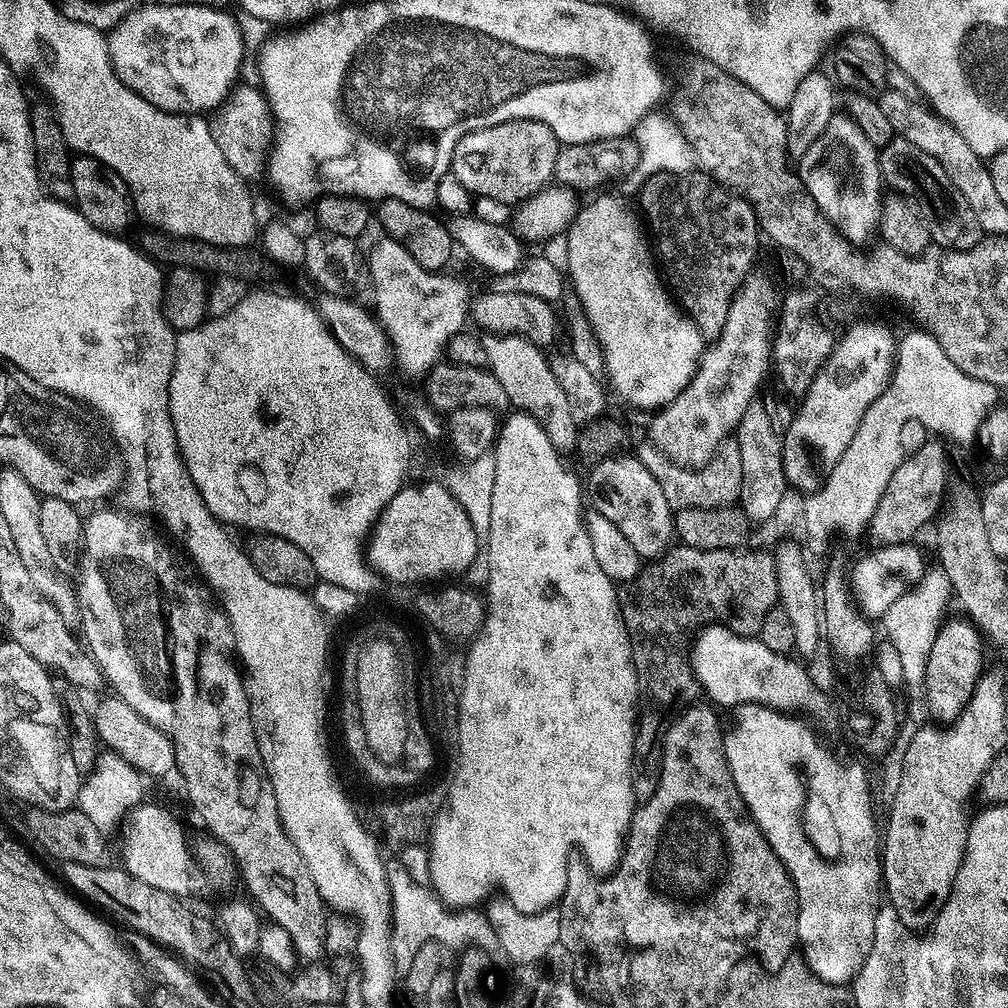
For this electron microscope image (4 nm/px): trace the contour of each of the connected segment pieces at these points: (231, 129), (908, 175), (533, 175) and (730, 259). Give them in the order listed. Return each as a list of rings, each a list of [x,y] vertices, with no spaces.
[[[233,87],[225,97],[224,103],[211,113],[210,123],[214,142],[218,142],[218,150],[222,150],[222,158],[231,166],[235,175],[245,181],[252,182],[256,175],[265,169],[266,159],[274,139],[274,121],[272,108],[268,99],[259,87]]]
[[[893,138],[886,147],[879,149],[880,170],[883,183],[890,186],[895,193],[916,195],[915,203],[926,226],[929,228],[931,243],[937,248],[950,250],[970,250],[979,240],[984,239],[985,233],[974,218],[974,210],[970,210],[970,202],[962,198],[962,190],[950,182],[946,170],[942,170],[930,154],[922,154],[914,142],[906,142]]]
[[[507,120],[498,126],[466,133],[458,146],[454,146],[450,172],[473,197],[485,196],[486,199],[497,200],[500,204],[516,206],[553,183],[554,162],[558,162],[561,147],[559,138],[554,130],[550,130],[550,126],[537,120]]]
[[[703,170],[654,174],[641,186],[638,199],[639,211],[650,229],[650,236],[662,266],[670,266],[670,284],[676,284],[676,289],[672,291],[675,299],[695,319],[701,332],[719,333],[727,317],[728,307],[732,305],[732,299],[754,268],[752,263],[756,260],[756,247],[762,241],[762,233],[756,223],[756,211],[742,196],[729,192]]]

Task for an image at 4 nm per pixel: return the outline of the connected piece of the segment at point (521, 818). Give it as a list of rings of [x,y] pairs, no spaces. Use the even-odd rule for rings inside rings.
[[[513,411],[513,412],[512,412],[512,413],[511,413],[511,415],[509,415],[509,416],[508,416],[508,417],[507,417],[507,419],[508,419],[508,418],[509,418],[509,420],[508,420],[508,421],[506,421],[506,422],[505,422],[505,424],[504,424],[504,421],[503,421],[503,423],[501,423],[501,424],[500,424],[500,425],[499,425],[499,428],[498,428],[498,435],[497,435],[497,437],[496,437],[496,443],[495,443],[495,445],[494,445],[494,453],[495,453],[495,458],[494,458],[494,461],[495,461],[495,471],[494,471],[494,488],[493,488],[493,494],[492,494],[492,495],[491,495],[491,497],[490,497],[490,506],[489,506],[489,512],[488,512],[488,523],[487,523],[487,525],[486,525],[486,533],[487,533],[487,532],[488,532],[488,562],[486,562],[486,569],[487,569],[487,581],[486,581],[486,589],[487,589],[487,588],[488,588],[488,608],[487,608],[487,604],[486,604],[486,611],[485,611],[485,612],[484,612],[484,613],[483,613],[483,616],[482,616],[482,623],[481,623],[481,630],[482,630],[482,634],[481,634],[481,635],[480,635],[480,640],[479,640],[479,643],[477,643],[477,644],[476,644],[476,646],[475,646],[475,651],[472,651],[472,656],[471,656],[471,660],[469,660],[469,664],[468,664],[468,679],[467,679],[467,683],[466,683],[466,684],[465,684],[465,687],[464,687],[464,698],[463,698],[463,700],[462,700],[462,701],[461,701],[461,702],[460,702],[460,703],[459,703],[459,705],[458,705],[458,711],[457,711],[457,712],[456,712],[456,713],[455,713],[455,716],[454,716],[454,719],[455,719],[455,718],[456,718],[456,740],[457,740],[457,742],[458,742],[458,743],[460,743],[460,769],[458,769],[458,770],[457,770],[457,772],[456,772],[456,777],[454,777],[454,778],[453,778],[453,780],[452,780],[452,789],[450,789],[450,790],[449,790],[449,792],[448,792],[448,801],[446,801],[446,802],[445,802],[445,800],[444,800],[444,801],[443,801],[443,804],[442,804],[442,807],[441,807],[441,808],[440,808],[440,809],[439,809],[439,811],[438,811],[438,812],[436,812],[436,813],[435,813],[435,816],[434,816],[434,819],[433,819],[433,820],[432,820],[432,821],[431,821],[431,824],[430,824],[430,835],[429,835],[429,836],[428,836],[428,837],[427,837],[427,840],[428,840],[428,839],[429,839],[429,840],[428,840],[428,876],[429,876],[429,878],[428,878],[428,877],[427,877],[427,879],[428,879],[428,880],[429,880],[429,881],[430,881],[430,887],[431,887],[431,889],[432,889],[432,891],[433,891],[433,892],[435,892],[435,893],[436,893],[436,895],[437,895],[437,896],[439,896],[439,898],[440,898],[440,901],[442,901],[442,902],[443,902],[443,904],[444,904],[444,905],[445,905],[445,906],[447,906],[447,907],[448,907],[448,908],[449,908],[449,909],[452,909],[452,910],[472,910],[472,909],[475,909],[475,908],[476,908],[476,907],[477,907],[477,906],[480,906],[480,903],[482,903],[482,904],[481,904],[481,905],[483,905],[483,904],[484,904],[484,903],[485,903],[485,901],[487,901],[487,900],[488,900],[488,899],[489,899],[489,897],[491,897],[491,896],[492,896],[492,895],[493,895],[493,894],[496,894],[496,893],[500,893],[500,894],[502,894],[502,896],[503,896],[503,899],[505,899],[505,900],[509,900],[509,901],[510,901],[510,902],[511,902],[511,904],[512,904],[512,905],[514,905],[514,907],[515,907],[515,908],[516,908],[516,909],[517,909],[517,910],[518,910],[518,911],[520,911],[520,912],[525,912],[525,913],[526,913],[526,914],[534,914],[534,913],[535,913],[535,912],[545,912],[545,911],[546,911],[546,910],[547,910],[547,908],[551,908],[551,907],[553,907],[553,905],[555,905],[555,904],[556,904],[556,903],[557,903],[557,901],[559,901],[559,900],[560,900],[560,899],[561,899],[561,897],[563,897],[563,896],[564,896],[564,895],[565,895],[565,893],[567,893],[567,892],[568,892],[568,891],[569,891],[569,888],[568,888],[568,855],[570,855],[570,854],[571,854],[571,852],[572,852],[572,847],[576,847],[576,848],[581,848],[581,850],[582,850],[582,851],[584,851],[584,860],[585,860],[585,862],[586,862],[586,863],[588,863],[588,864],[589,864],[589,866],[590,866],[590,867],[592,867],[592,868],[593,868],[593,870],[594,870],[594,871],[596,871],[596,874],[611,874],[611,873],[613,873],[613,872],[615,872],[615,871],[616,871],[616,868],[617,868],[617,867],[618,867],[618,866],[619,866],[619,865],[620,865],[620,858],[621,858],[621,856],[623,856],[623,855],[624,855],[624,842],[625,842],[625,839],[626,839],[626,837],[627,837],[627,834],[628,834],[628,827],[630,827],[630,826],[631,826],[631,825],[632,825],[632,814],[633,814],[633,812],[635,812],[635,811],[636,811],[636,809],[637,809],[637,807],[638,807],[638,801],[637,801],[637,799],[636,799],[636,786],[635,786],[635,783],[634,783],[634,767],[633,767],[633,768],[632,768],[632,760],[633,760],[633,761],[634,761],[634,749],[635,749],[635,747],[636,747],[636,725],[637,725],[637,723],[638,723],[638,705],[639,705],[639,704],[640,704],[640,703],[641,703],[641,699],[640,699],[640,687],[639,687],[639,686],[638,686],[638,674],[637,674],[637,673],[636,673],[636,671],[635,671],[635,670],[634,670],[634,658],[633,658],[633,657],[632,657],[632,647],[631,647],[631,646],[630,646],[630,638],[629,638],[629,637],[628,637],[628,635],[627,635],[627,634],[626,634],[626,626],[625,626],[625,625],[624,625],[624,623],[623,623],[623,622],[622,622],[622,618],[621,618],[621,617],[620,617],[620,607],[619,607],[619,606],[618,606],[618,602],[617,602],[617,601],[616,601],[616,593],[617,593],[617,591],[618,591],[618,588],[617,588],[617,585],[615,585],[615,584],[613,584],[613,583],[612,583],[612,579],[611,579],[611,578],[610,578],[610,577],[609,577],[609,576],[607,576],[607,575],[606,575],[606,574],[602,574],[602,566],[598,566],[598,558],[594,558],[594,546],[593,546],[593,545],[592,545],[592,543],[591,543],[591,542],[590,542],[590,536],[589,536],[589,535],[588,535],[588,534],[586,534],[586,528],[585,528],[585,526],[584,526],[584,520],[583,520],[583,517],[582,517],[582,507],[581,507],[581,508],[580,508],[580,496],[581,496],[581,500],[582,500],[582,484],[581,484],[581,481],[580,481],[580,484],[579,484],[579,482],[578,482],[578,481],[576,481],[576,476],[575,476],[575,474],[574,474],[574,473],[572,473],[572,472],[571,472],[571,470],[570,470],[570,469],[568,469],[568,468],[567,468],[567,466],[566,466],[566,465],[564,465],[564,464],[563,464],[563,462],[562,462],[562,461],[560,461],[560,460],[563,460],[563,459],[562,459],[562,456],[561,456],[561,453],[559,453],[559,452],[557,452],[557,451],[556,451],[556,448],[555,448],[555,446],[554,446],[554,445],[553,445],[553,444],[552,444],[552,443],[551,443],[551,442],[550,442],[550,438],[546,438],[546,434],[545,434],[545,433],[544,433],[544,428],[543,428],[543,427],[542,427],[542,425],[540,425],[540,424],[539,424],[539,423],[538,423],[538,421],[536,421],[536,420],[535,420],[535,419],[534,419],[534,417],[533,417],[533,416],[528,416],[528,415],[527,415],[527,414],[526,414],[526,413],[524,413],[524,412],[517,412],[517,411]],[[535,796],[537,796],[537,798],[538,798],[538,799],[540,799],[540,800],[548,800],[548,799],[550,799],[550,798],[551,798],[551,796],[552,796],[552,800],[548,800],[548,801],[546,801],[546,802],[545,802],[545,804],[532,804],[532,799],[534,799],[534,798],[535,798]]]

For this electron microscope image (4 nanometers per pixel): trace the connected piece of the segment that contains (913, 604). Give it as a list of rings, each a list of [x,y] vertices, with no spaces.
[[[925,574],[916,581],[913,587],[900,595],[894,602],[894,606],[890,606],[890,610],[886,610],[886,614],[882,618],[885,632],[883,635],[888,642],[893,644],[894,649],[898,650],[899,657],[902,658],[903,683],[908,684],[909,694],[916,696],[916,700],[909,702],[908,712],[906,708],[906,719],[900,725],[898,740],[901,745],[909,744],[910,738],[914,738],[916,730],[929,723],[928,705],[924,703],[923,699],[920,699],[924,694],[926,658],[930,658],[930,646],[934,646],[934,638],[945,619],[944,607],[948,604],[948,596],[950,600],[952,595],[952,586],[949,584],[947,576]]]

